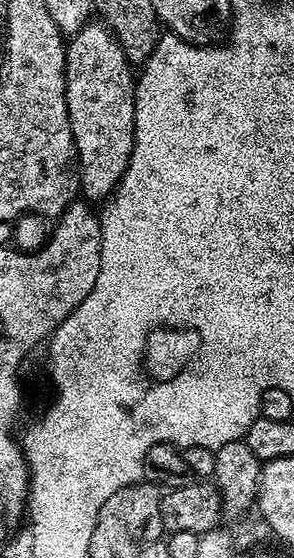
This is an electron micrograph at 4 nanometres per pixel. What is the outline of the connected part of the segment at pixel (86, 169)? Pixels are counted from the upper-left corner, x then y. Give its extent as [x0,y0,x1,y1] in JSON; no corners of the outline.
[66,23,135,202]

